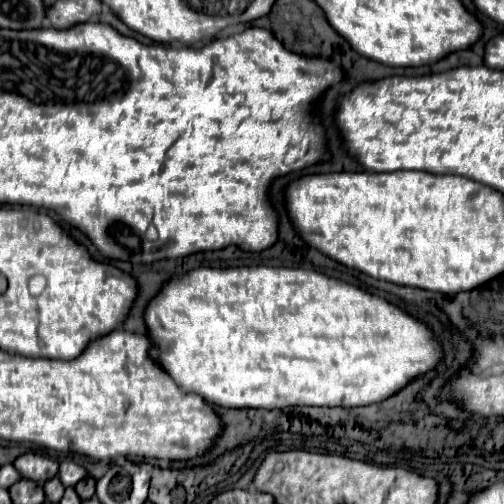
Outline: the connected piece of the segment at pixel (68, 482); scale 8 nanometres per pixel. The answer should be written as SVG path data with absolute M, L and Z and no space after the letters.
M64 460L64 462L60 464L58 478L62 480L64 486L76 486L84 476L86 476L86 470L84 470L82 466L78 466L76 462L72 462L72 460Z

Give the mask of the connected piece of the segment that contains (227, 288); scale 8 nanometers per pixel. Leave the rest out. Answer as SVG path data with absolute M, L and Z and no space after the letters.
M252 266L252 268L198 268L184 276L174 276L164 290L150 302L146 310L146 324L150 330L152 340L156 342L152 354L154 358L170 372L170 376L186 390L204 396L214 406L222 408L262 408L262 410L276 410L288 406L326 406L326 408L354 408L354 406L370 406L376 402L384 402L398 394L406 384L416 380L418 376L434 370L444 352L436 342L436 336L428 324L422 320L406 314L398 306L390 304L388 300L360 290L348 282L324 276L314 270L302 268L272 268L272 266Z

